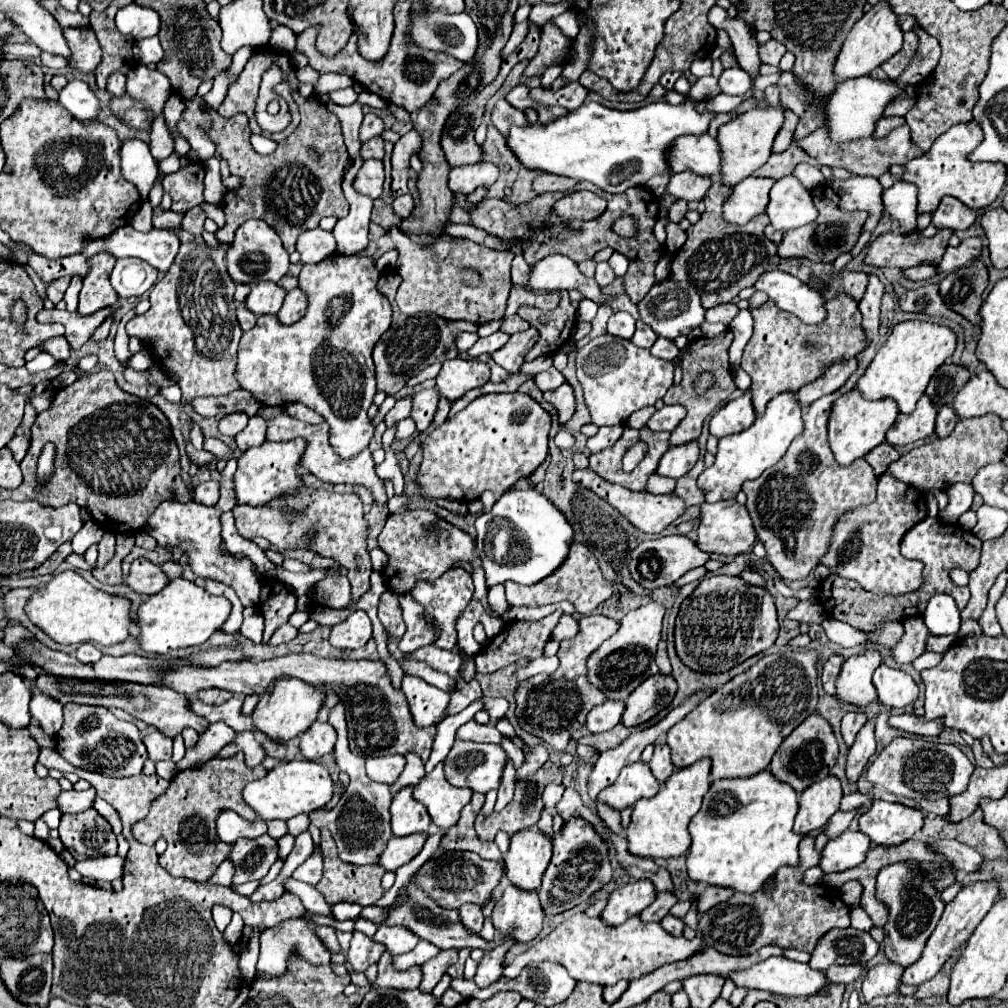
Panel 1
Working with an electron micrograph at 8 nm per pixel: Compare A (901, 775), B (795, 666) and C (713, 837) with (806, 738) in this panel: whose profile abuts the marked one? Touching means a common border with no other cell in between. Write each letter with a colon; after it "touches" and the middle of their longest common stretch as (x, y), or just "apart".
A: apart
B: touches (786, 737)
C: touches (781, 781)

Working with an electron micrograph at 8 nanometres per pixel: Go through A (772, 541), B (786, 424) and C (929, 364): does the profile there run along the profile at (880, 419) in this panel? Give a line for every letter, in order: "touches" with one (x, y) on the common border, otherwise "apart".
A: touches (827, 434)
B: apart
C: touches (879, 399)

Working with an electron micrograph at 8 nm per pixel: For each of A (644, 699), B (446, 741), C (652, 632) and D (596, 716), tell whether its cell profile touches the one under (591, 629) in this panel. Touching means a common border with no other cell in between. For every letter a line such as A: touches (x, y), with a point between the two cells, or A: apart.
A: apart
B: apart
C: touches (590, 655)
D: touches (591, 709)

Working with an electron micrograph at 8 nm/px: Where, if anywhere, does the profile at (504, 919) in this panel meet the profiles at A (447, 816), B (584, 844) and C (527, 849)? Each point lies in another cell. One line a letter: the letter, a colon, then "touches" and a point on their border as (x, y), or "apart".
A: apart
B: touches (540, 904)
C: touches (522, 889)

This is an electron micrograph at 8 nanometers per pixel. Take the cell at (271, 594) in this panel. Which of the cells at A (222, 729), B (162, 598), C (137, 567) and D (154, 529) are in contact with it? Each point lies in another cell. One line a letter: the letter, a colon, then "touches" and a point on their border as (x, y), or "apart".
A: apart
B: apart
C: apart
D: touches (260, 591)

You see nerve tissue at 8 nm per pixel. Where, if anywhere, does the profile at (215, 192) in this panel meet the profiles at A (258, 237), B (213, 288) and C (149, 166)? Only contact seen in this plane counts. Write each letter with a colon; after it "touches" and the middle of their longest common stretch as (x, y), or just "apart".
A: apart
B: apart
C: apart

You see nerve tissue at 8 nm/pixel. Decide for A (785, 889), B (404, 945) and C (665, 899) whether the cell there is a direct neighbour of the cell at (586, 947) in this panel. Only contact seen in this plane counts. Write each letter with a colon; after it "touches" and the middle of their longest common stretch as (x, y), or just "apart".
A: touches (702, 940)
B: apart
C: touches (647, 922)

